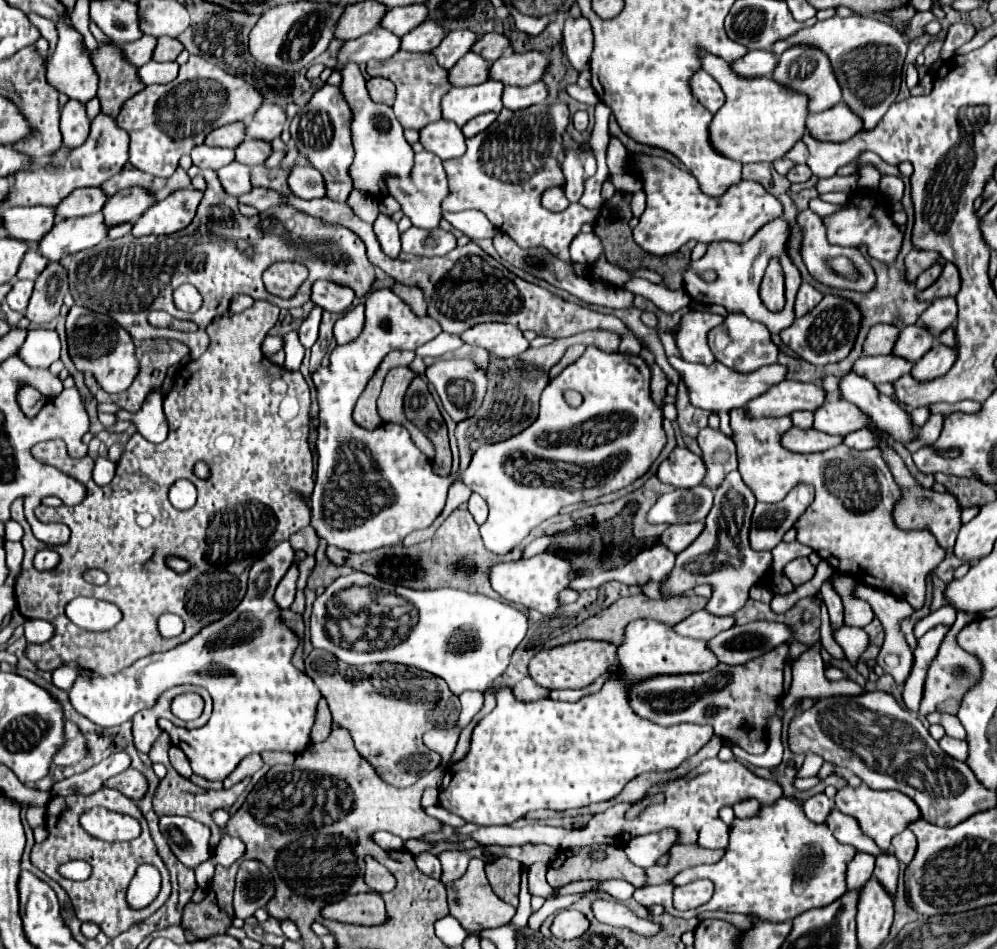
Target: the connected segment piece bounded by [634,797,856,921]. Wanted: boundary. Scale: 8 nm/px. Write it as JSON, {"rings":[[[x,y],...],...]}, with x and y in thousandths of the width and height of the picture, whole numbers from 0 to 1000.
{"rings":[[[780,842],[776,848],[766,848],[762,852],[762,859],[756,863],[736,863],[736,869],[732,874],[732,888],[728,893],[728,901],[718,911],[698,911],[692,916],[682,918],[676,924],[674,933],[688,933],[698,926],[712,926],[716,930],[716,943],[710,952],[704,956],[698,956],[694,960],[678,960],[674,956],[674,933],[658,933],[658,935],[642,935],[636,939],[636,947],[646,954],[664,954],[666,962],[672,962],[676,966],[692,968],[706,960],[730,960],[730,962],[746,962],[762,966],[762,970],[794,970],[794,966],[800,966],[802,962],[818,956],[828,956],[843,947],[849,941],[849,911],[859,901],[859,895],[855,890],[843,888],[828,869],[814,867],[806,861],[804,850],[796,842]]]}

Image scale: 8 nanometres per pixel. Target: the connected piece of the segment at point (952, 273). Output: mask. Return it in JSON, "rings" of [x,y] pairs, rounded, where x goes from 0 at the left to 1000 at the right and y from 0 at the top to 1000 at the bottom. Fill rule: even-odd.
{"rings":[[[947,277],[947,283],[943,288],[943,292],[937,296],[935,302],[927,305],[927,307],[921,307],[919,309],[919,315],[921,317],[937,317],[937,315],[943,315],[943,313],[957,313],[963,305],[963,290],[961,290],[961,283],[955,279],[955,277]]]}

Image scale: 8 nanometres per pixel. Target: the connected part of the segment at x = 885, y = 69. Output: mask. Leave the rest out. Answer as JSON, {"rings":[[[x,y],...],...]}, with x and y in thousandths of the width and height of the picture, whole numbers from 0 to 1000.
{"rings":[[[832,18],[820,22],[816,28],[804,28],[796,37],[780,43],[774,54],[780,61],[794,47],[812,47],[822,52],[843,87],[845,104],[865,125],[865,136],[877,136],[877,132],[887,123],[891,113],[899,106],[903,94],[903,77],[909,60],[909,41],[905,35],[889,24],[873,18]]]}

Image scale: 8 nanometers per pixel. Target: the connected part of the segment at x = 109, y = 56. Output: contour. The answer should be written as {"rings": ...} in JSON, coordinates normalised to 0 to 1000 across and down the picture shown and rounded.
{"rings":[[[100,47],[96,56],[90,56],[90,60],[100,81],[98,104],[102,109],[102,117],[116,123],[124,104],[138,98],[138,94],[144,94],[144,90],[136,81],[136,73],[124,64],[118,50]]]}

